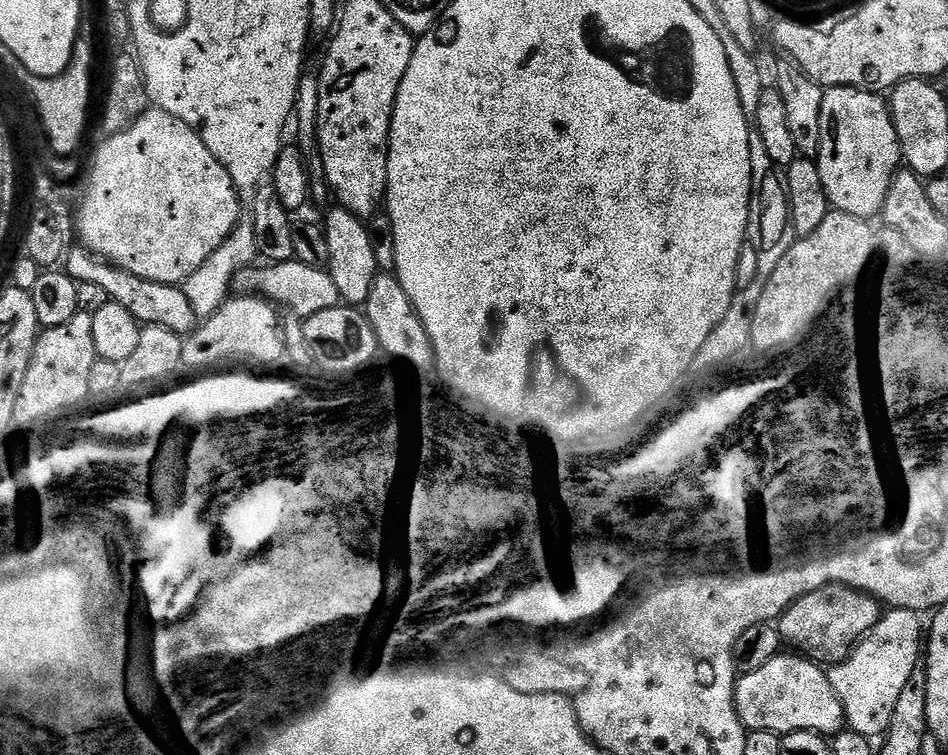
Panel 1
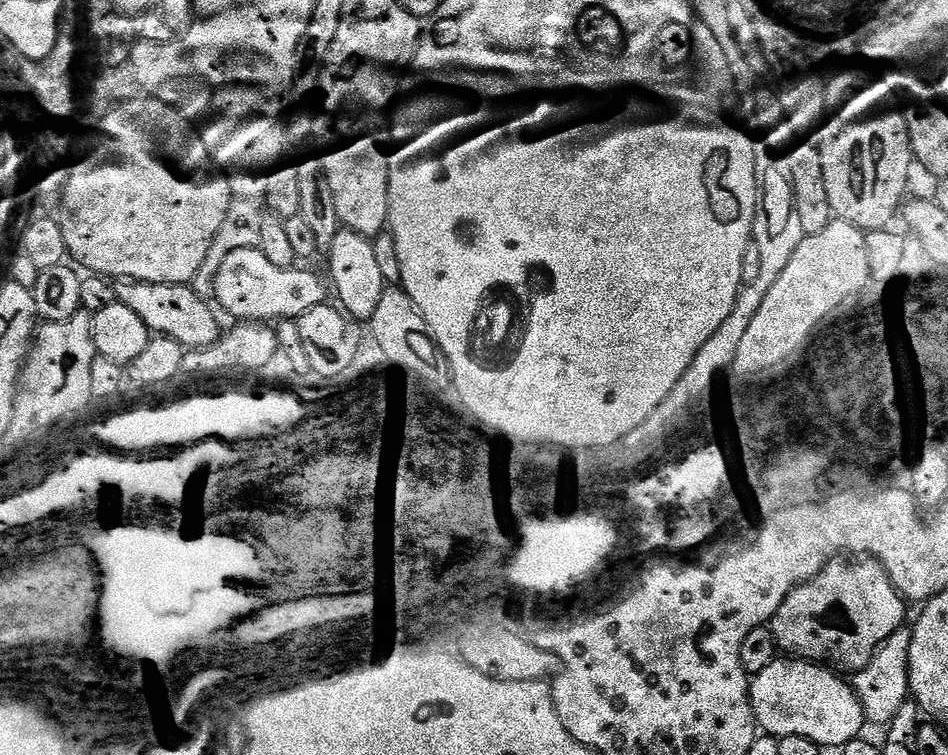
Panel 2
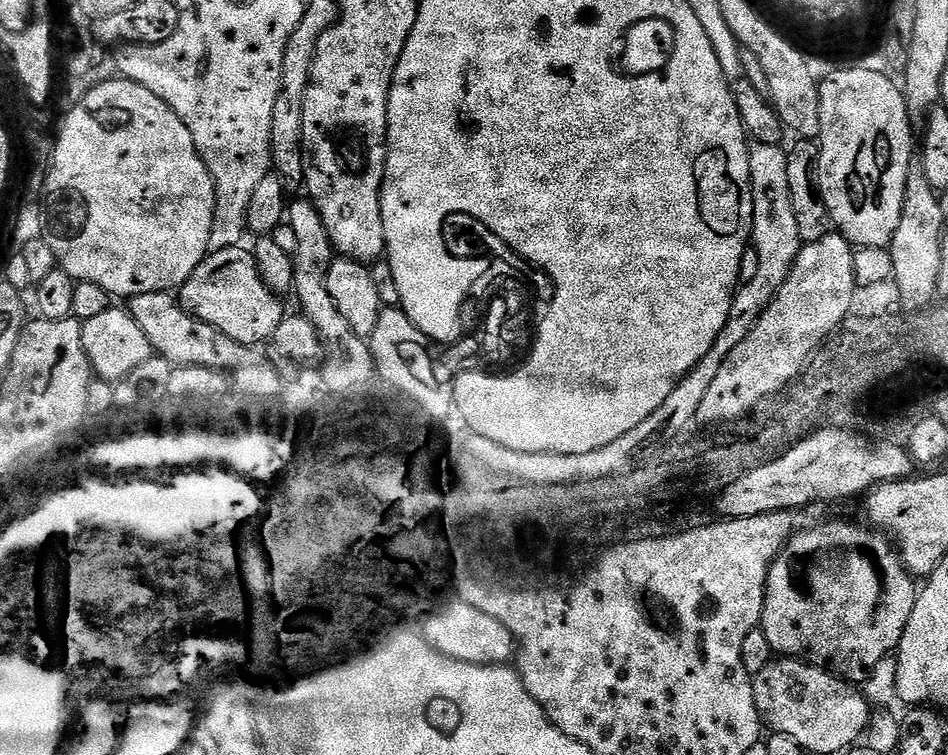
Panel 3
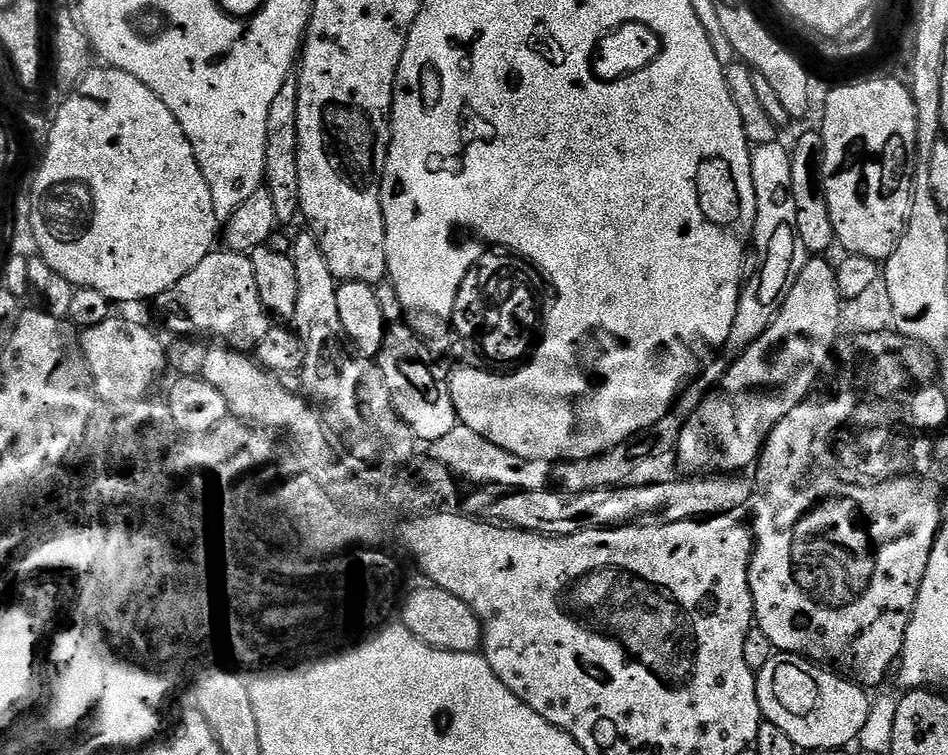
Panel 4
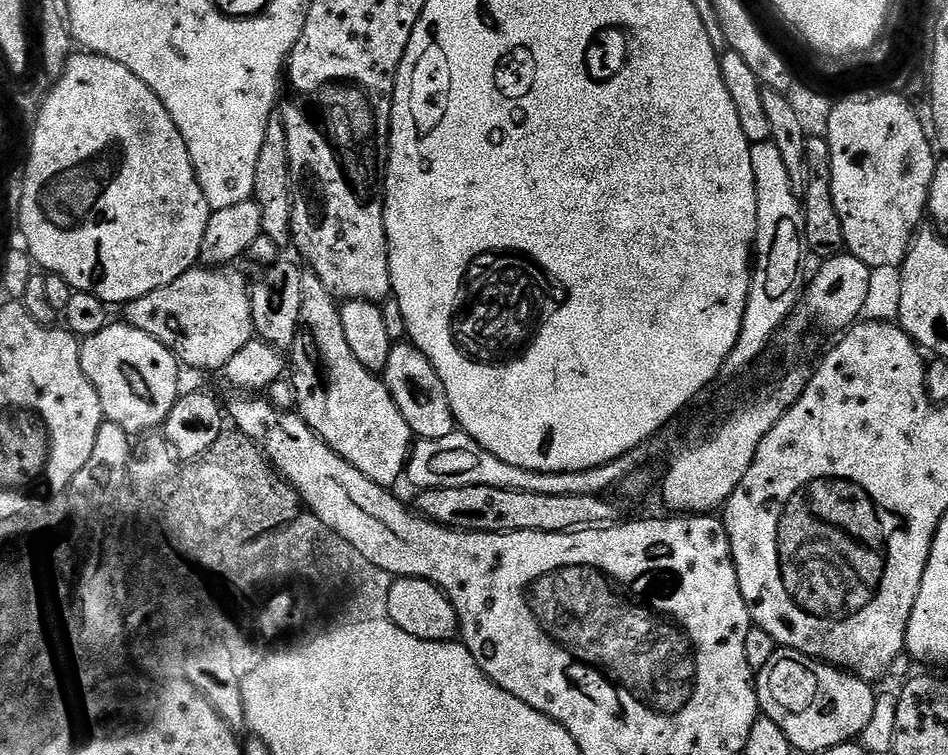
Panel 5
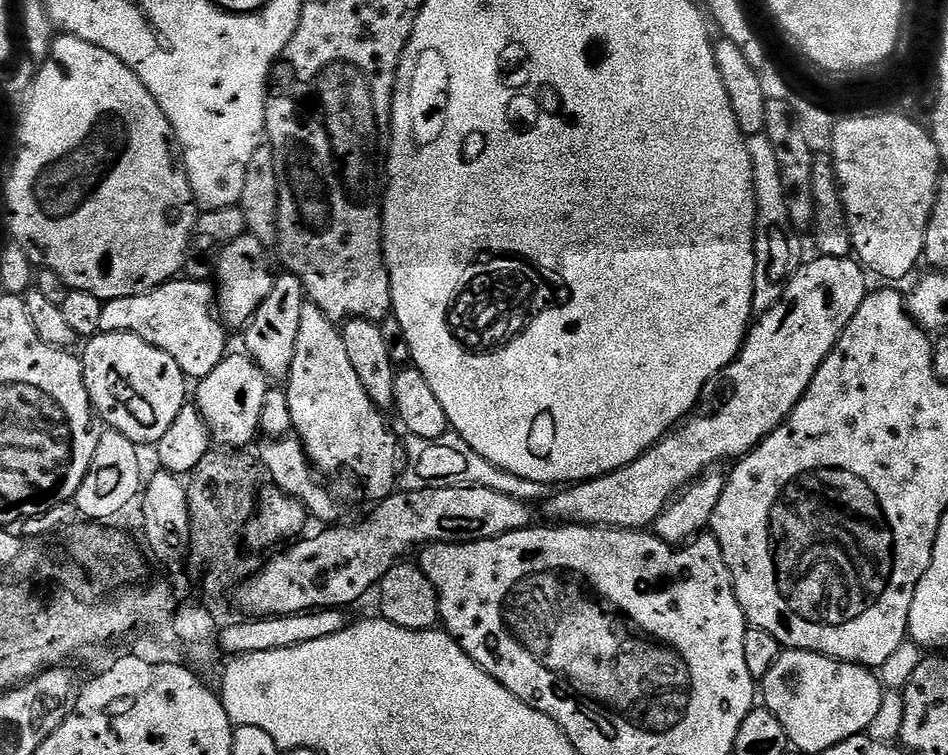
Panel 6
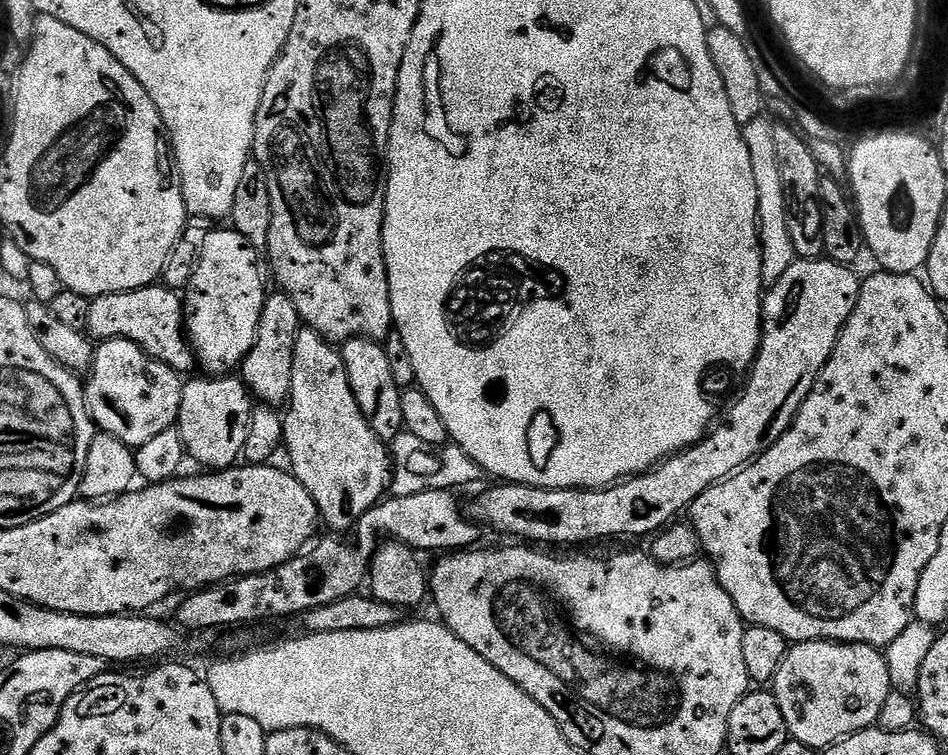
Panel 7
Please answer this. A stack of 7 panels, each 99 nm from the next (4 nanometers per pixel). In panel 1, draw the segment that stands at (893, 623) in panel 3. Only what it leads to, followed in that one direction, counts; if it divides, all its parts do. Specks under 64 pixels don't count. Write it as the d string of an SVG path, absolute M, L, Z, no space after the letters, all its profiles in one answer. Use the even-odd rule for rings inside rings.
M830 584L794 601L780 617L778 627L785 645L793 644L799 655L831 666L850 655L862 637L880 621L881 615L881 605L871 596L841 584Z

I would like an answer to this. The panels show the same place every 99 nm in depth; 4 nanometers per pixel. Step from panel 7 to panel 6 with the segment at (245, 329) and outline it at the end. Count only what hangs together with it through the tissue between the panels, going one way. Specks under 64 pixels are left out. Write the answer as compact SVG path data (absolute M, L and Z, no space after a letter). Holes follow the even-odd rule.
M247 234L223 245L219 249L220 261L214 264L214 287L218 301L218 315L229 329L243 329L248 319L258 310L258 306L270 294L272 289L273 273L268 273L266 249L258 238Z

